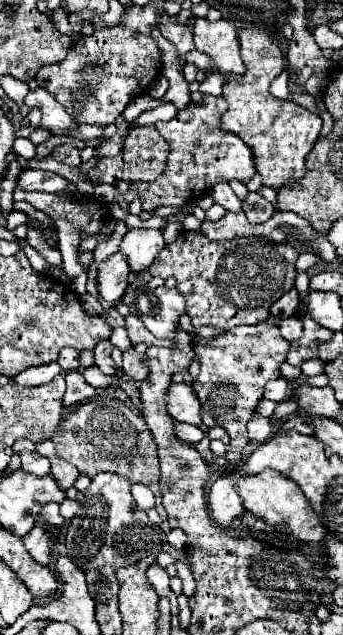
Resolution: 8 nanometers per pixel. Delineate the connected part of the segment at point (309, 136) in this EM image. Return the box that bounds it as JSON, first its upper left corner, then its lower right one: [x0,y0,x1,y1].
[221,23,321,189]

